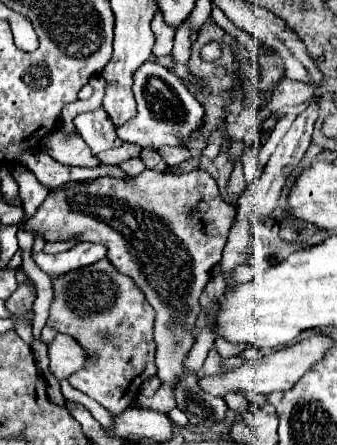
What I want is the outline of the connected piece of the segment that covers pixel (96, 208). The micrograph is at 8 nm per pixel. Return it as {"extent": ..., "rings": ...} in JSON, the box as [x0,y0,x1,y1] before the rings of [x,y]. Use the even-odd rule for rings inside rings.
{"extent":[23,170,237,382],"rings":[[[143,170],[139,176],[135,178],[113,178],[113,176],[103,176],[101,180],[93,180],[89,184],[79,184],[75,190],[65,190],[65,192],[55,192],[55,194],[49,194],[47,200],[39,206],[39,210],[35,212],[35,216],[29,218],[29,222],[25,222],[23,230],[27,232],[33,232],[41,238],[45,238],[45,242],[67,242],[67,240],[79,240],[79,242],[99,242],[99,244],[105,244],[107,250],[109,250],[109,260],[111,264],[125,276],[129,276],[147,296],[147,302],[153,306],[155,310],[155,344],[157,344],[157,358],[155,358],[155,364],[157,364],[157,376],[161,382],[171,382],[173,376],[177,374],[183,374],[183,360],[189,352],[189,348],[193,346],[193,334],[191,330],[195,328],[195,322],[197,322],[197,316],[201,312],[201,306],[199,306],[199,296],[201,296],[201,290],[205,288],[205,284],[209,282],[211,278],[211,268],[213,264],[217,264],[221,260],[221,252],[223,252],[223,246],[227,242],[227,234],[235,222],[235,214],[237,214],[237,208],[227,204],[215,184],[215,180],[209,176],[209,172],[205,170],[193,170],[193,172],[187,172],[187,174],[173,174],[173,172],[155,172],[155,170]]]}

